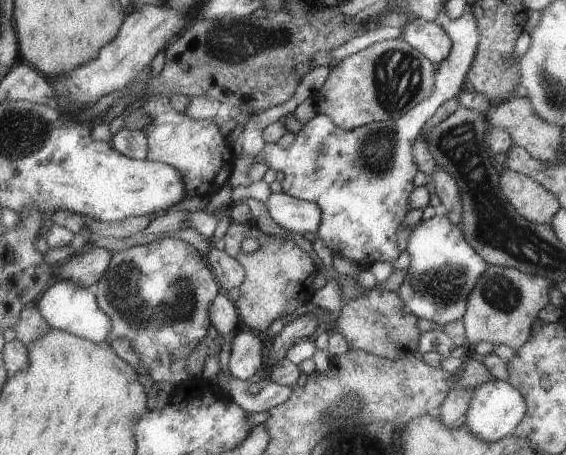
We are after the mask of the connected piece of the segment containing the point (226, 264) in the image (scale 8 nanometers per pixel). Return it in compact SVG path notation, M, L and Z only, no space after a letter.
M211 249L206 256L213 269L214 276L221 282L222 288L229 292L245 280L244 268L225 251Z

